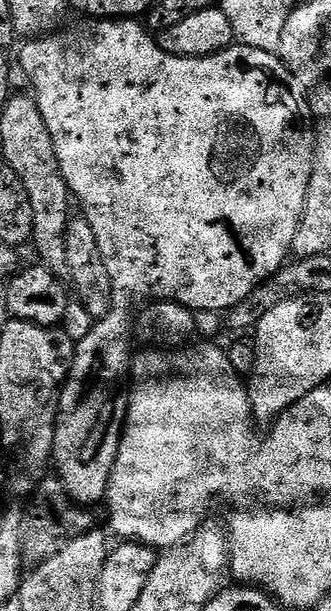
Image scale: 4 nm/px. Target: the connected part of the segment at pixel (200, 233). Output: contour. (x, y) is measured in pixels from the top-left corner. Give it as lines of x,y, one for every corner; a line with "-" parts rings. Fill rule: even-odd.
95,19
87,23
91,25
79,25
68,33
55,31
40,36
38,40
28,40
31,42
20,51
19,61
23,64
24,75
31,80
30,92
52,137
52,146
67,187
74,200
79,200
91,212
89,227
97,239
99,256
103,258
112,286
123,293
147,297
143,299
174,301
195,313
223,315
284,268
305,207
313,145
308,138
307,141
303,138
303,129
295,118
299,105
291,94
292,86
279,82
281,62
275,53
235,43
207,57
174,57
160,48
156,38
137,22
135,19

